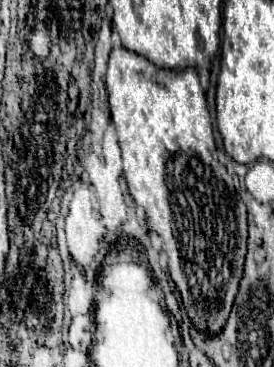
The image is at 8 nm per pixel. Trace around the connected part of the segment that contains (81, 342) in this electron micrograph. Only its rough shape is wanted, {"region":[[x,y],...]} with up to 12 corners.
{"region":[[78,314],[70,324],[70,344],[88,350],[92,344],[94,318]]}

